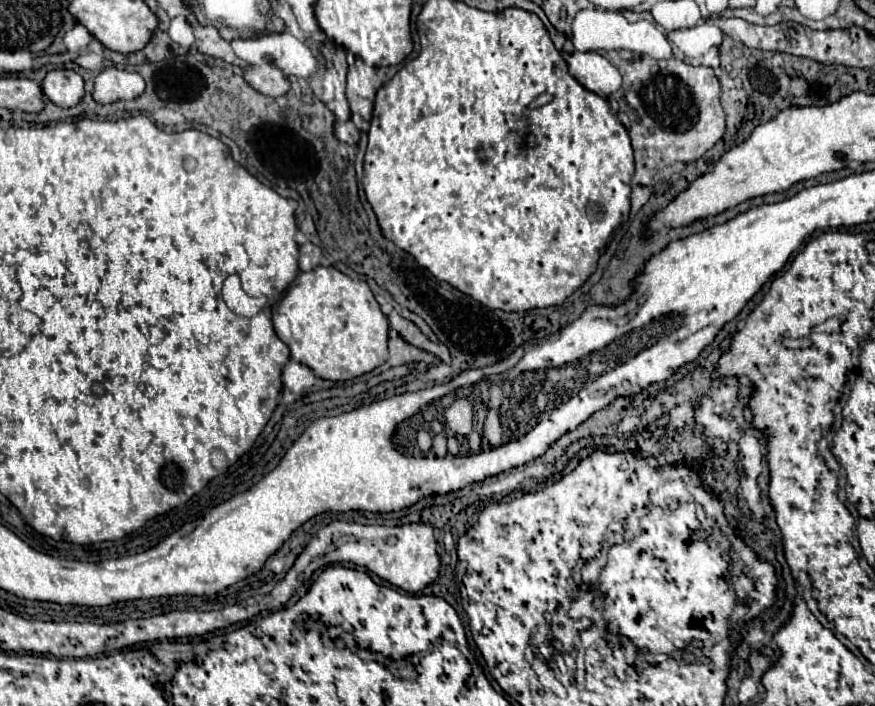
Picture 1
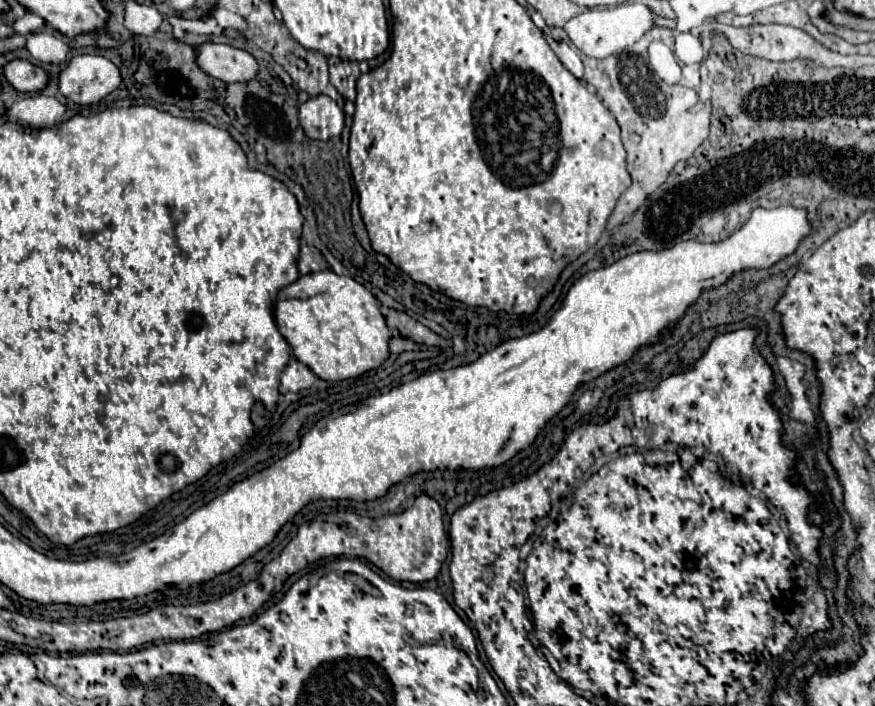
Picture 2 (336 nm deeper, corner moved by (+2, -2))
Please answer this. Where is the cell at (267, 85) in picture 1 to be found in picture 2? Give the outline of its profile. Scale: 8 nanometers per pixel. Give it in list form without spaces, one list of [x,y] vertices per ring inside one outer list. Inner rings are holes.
[[[204,44],[198,50],[200,68],[222,82],[248,82],[258,72],[258,62],[246,50],[226,44]]]

